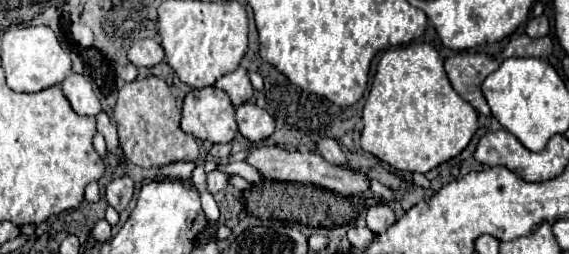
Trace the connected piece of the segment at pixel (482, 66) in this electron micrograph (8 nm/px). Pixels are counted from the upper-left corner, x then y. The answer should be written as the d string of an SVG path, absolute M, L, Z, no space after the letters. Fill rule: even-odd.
M463 53L445 61L445 71L453 89L481 115L491 115L489 105L481 93L481 83L491 71L495 71L495 67L499 67L499 61L487 53Z

